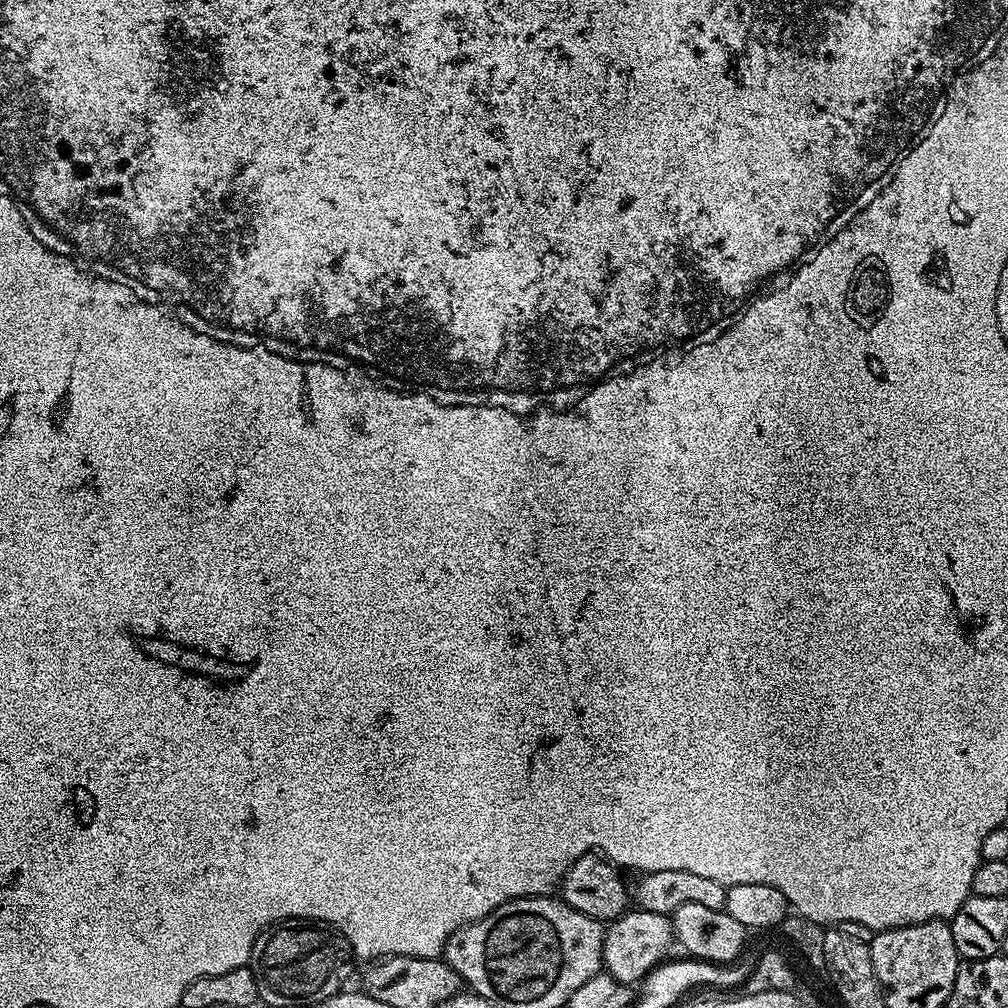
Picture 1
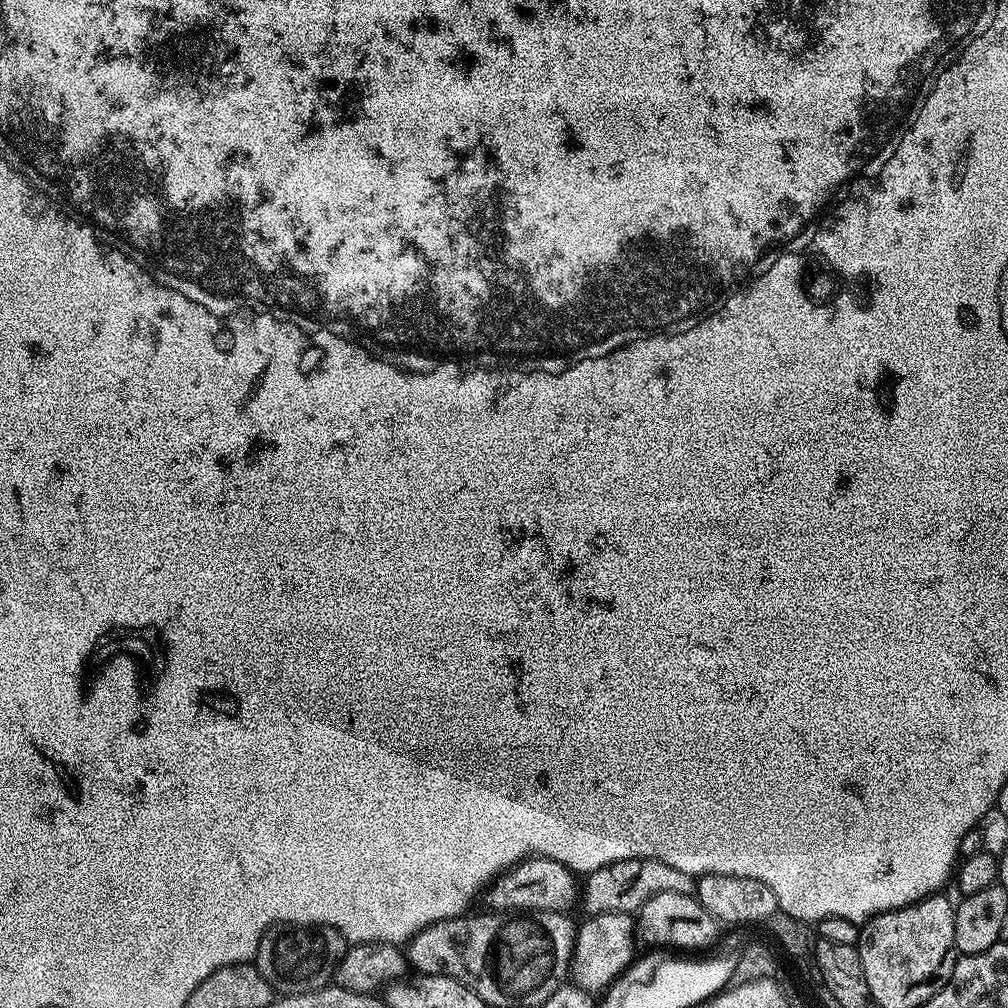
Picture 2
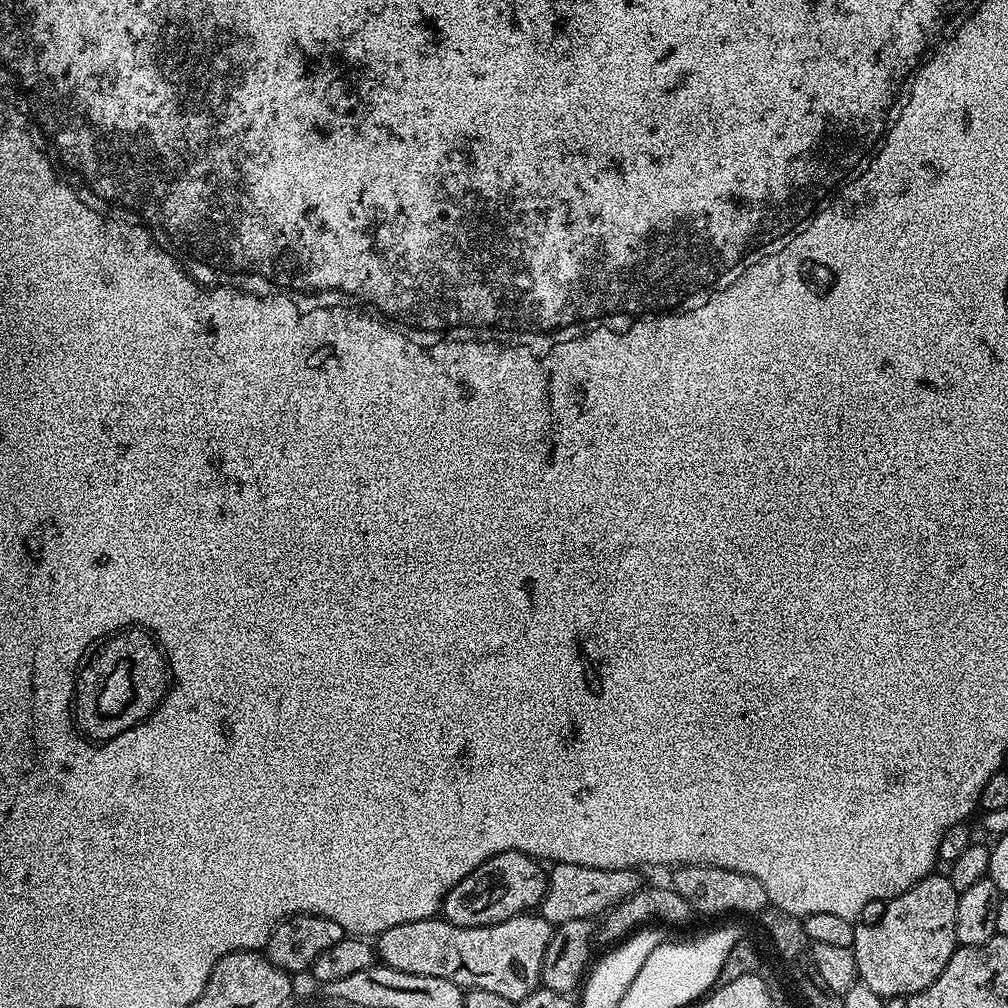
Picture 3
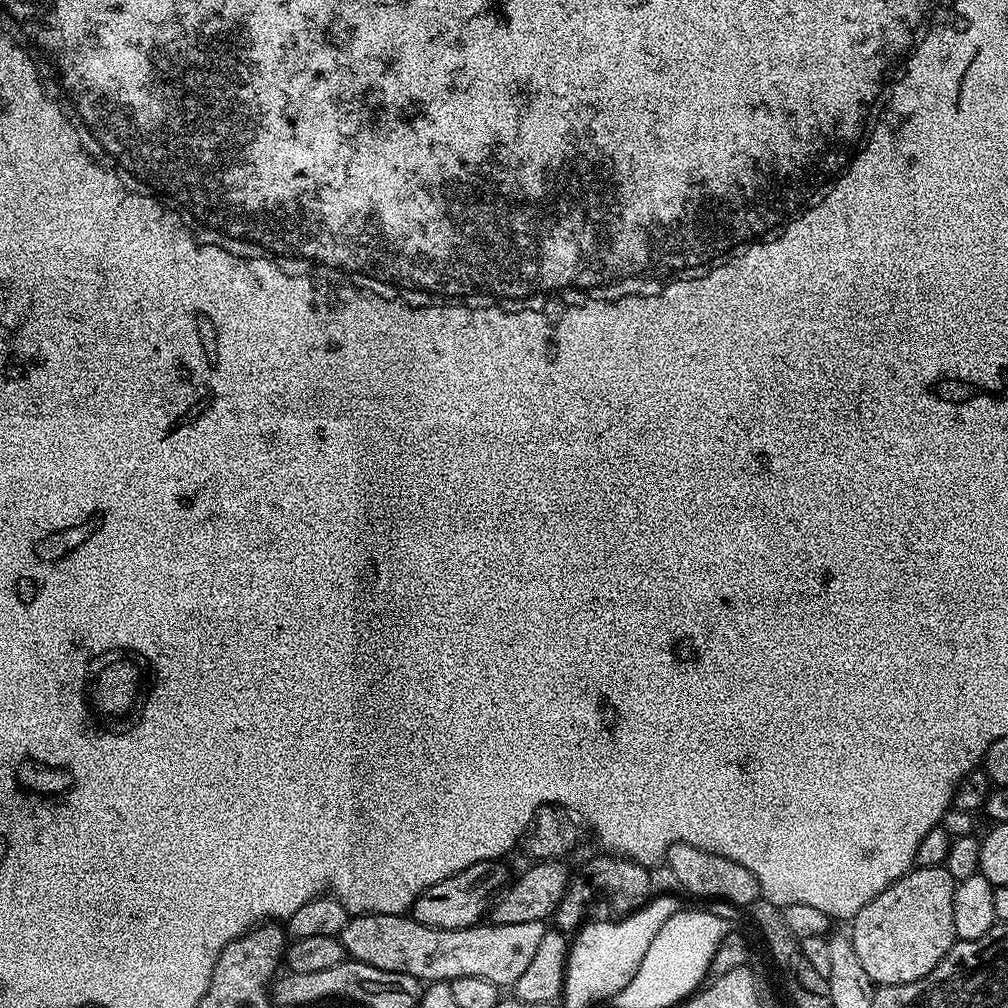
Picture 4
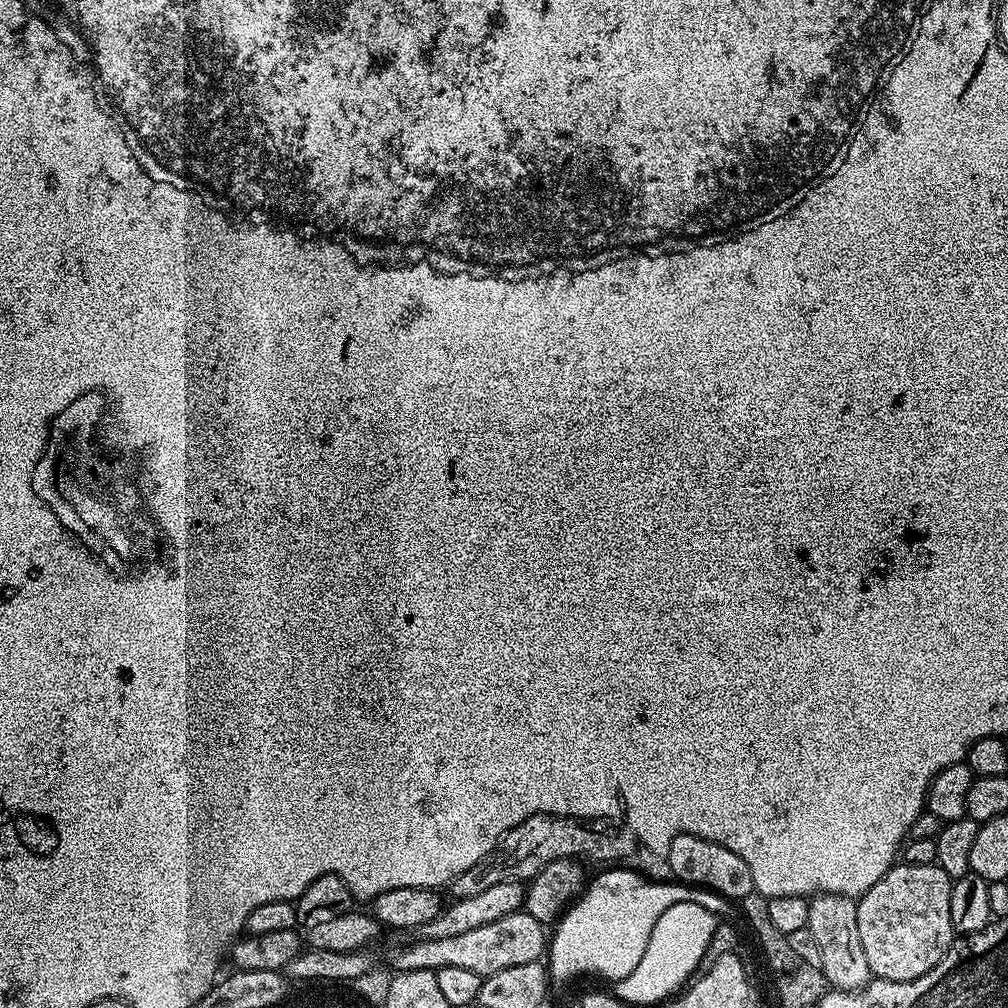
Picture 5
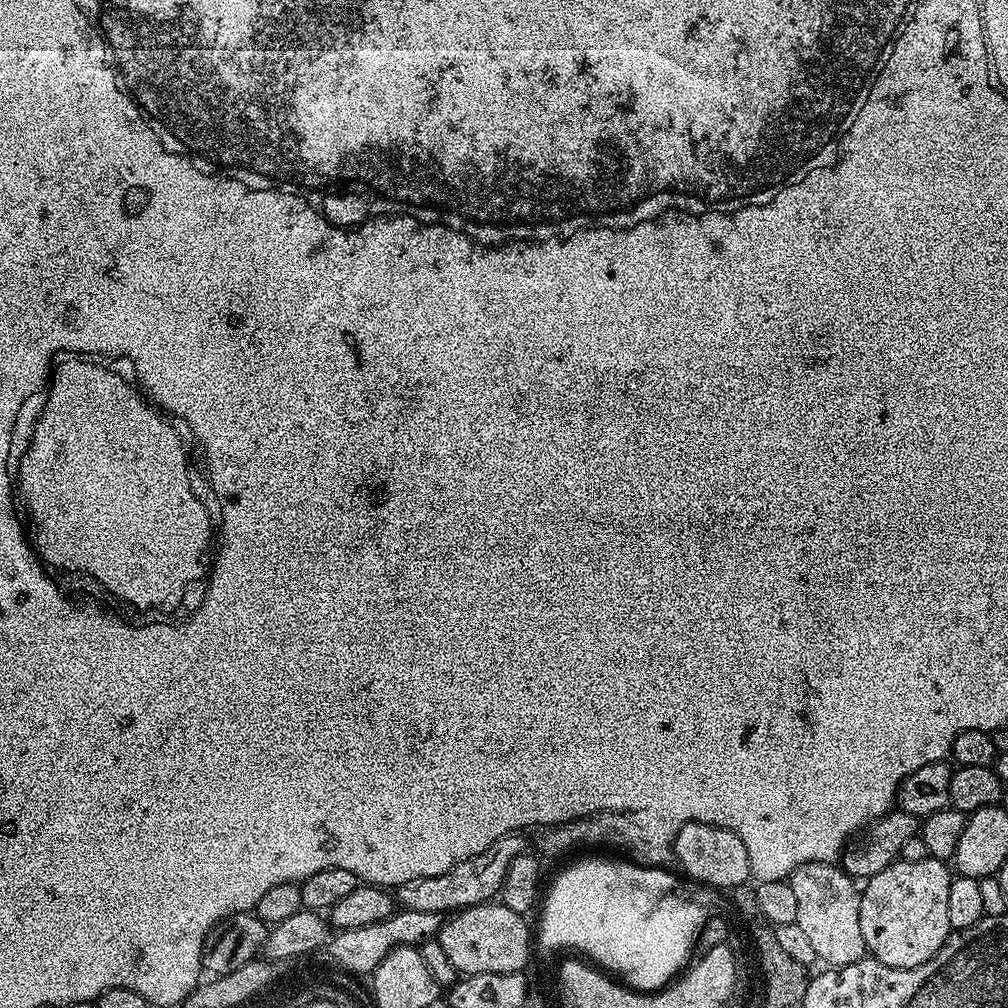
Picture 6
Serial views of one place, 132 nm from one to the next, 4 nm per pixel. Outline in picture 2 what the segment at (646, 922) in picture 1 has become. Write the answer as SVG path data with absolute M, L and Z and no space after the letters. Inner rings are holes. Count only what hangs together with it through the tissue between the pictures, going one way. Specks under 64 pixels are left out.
M597 912L589 915L587 919L588 921L584 925L581 923L576 930L570 976L582 990L603 994L633 963L637 955L638 928L633 917L626 912Z

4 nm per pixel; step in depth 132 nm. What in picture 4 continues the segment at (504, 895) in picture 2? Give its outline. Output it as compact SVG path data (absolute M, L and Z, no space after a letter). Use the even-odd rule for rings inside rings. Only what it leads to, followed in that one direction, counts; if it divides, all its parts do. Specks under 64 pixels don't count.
M483 860L442 882L434 882L434 886L426 889L412 903L410 915L422 926L458 930L459 928L474 928L481 923L480 916L491 909L497 895L504 891L510 883L508 868L504 862Z

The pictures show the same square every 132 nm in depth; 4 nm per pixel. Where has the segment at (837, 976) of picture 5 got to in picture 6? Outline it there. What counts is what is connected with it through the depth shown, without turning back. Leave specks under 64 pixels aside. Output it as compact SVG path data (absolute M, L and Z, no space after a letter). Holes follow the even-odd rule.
M832 862L804 863L789 876L798 903L796 924L805 931L819 961L829 967L852 965L865 959L867 948L862 938L860 888L855 879Z

